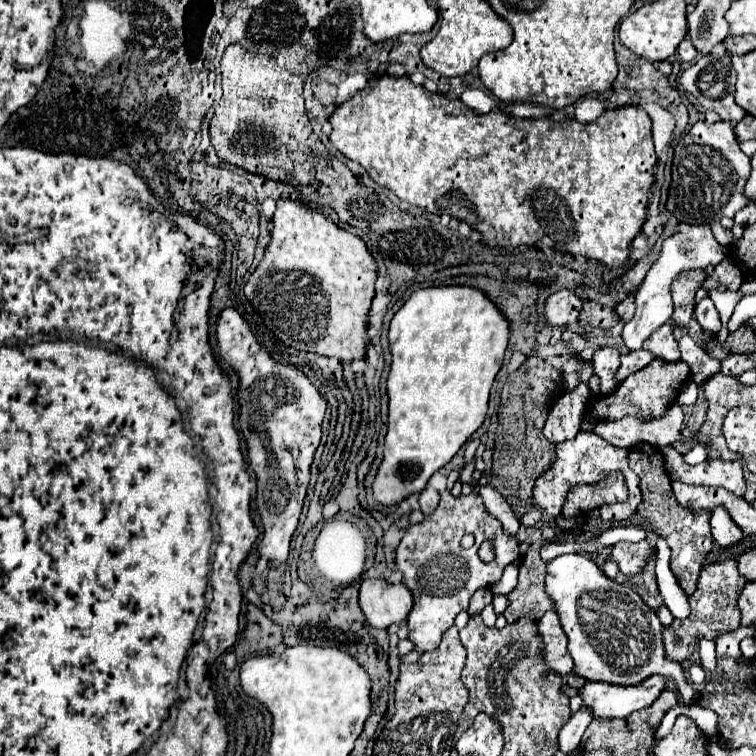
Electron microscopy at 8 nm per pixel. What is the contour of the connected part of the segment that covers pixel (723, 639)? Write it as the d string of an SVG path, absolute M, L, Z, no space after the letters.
M739 627L733 633L723 633L717 637L717 657L725 659L737 659L737 663L743 663L739 641L747 635L755 635L755 627Z

